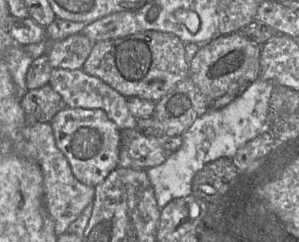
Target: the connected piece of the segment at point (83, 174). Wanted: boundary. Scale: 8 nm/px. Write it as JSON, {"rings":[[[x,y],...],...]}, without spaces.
{"rings":[[[64,108],[51,120],[55,143],[66,157],[74,177],[95,187],[118,167],[121,131],[101,109]]]}

